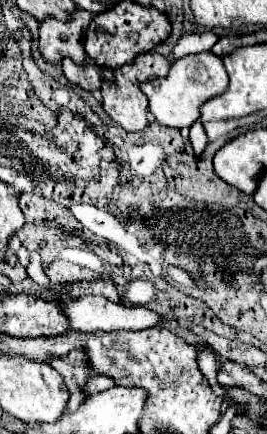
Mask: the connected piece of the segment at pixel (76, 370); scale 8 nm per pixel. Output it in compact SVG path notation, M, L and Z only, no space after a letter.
M74 349L62 357L50 357L48 365L52 365L64 377L66 387L70 389L68 411L74 413L90 397L82 391L82 387L92 379L92 369L86 353L82 349Z

